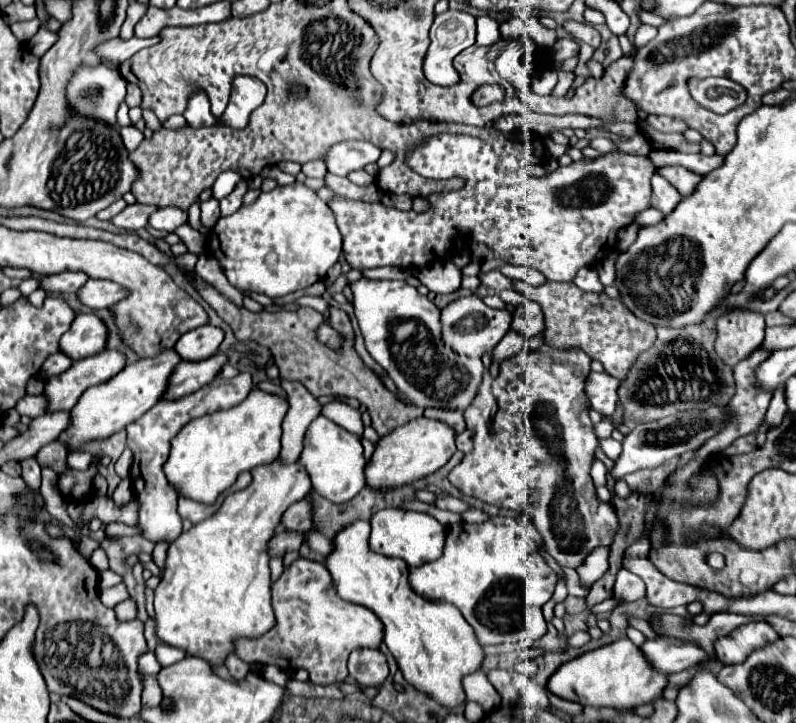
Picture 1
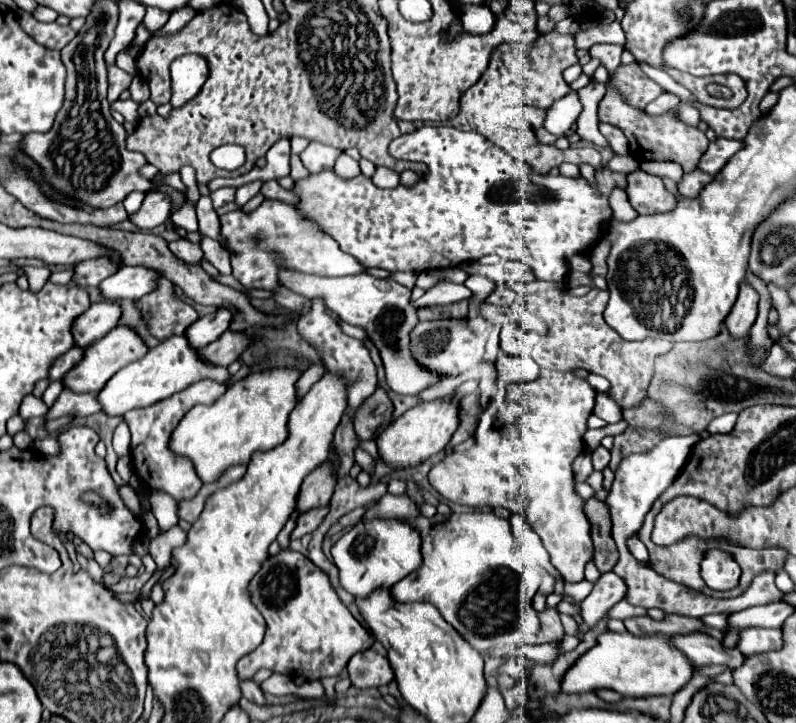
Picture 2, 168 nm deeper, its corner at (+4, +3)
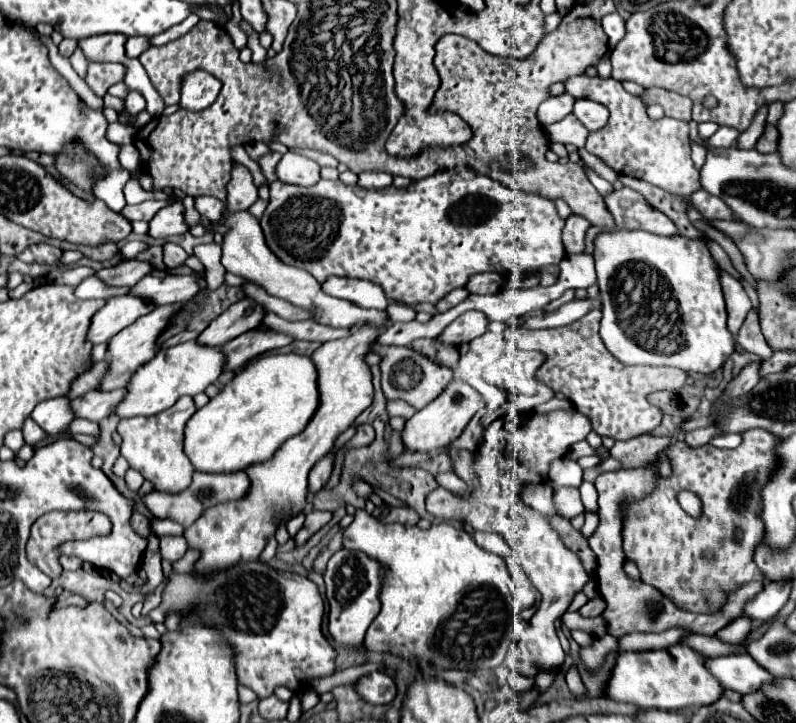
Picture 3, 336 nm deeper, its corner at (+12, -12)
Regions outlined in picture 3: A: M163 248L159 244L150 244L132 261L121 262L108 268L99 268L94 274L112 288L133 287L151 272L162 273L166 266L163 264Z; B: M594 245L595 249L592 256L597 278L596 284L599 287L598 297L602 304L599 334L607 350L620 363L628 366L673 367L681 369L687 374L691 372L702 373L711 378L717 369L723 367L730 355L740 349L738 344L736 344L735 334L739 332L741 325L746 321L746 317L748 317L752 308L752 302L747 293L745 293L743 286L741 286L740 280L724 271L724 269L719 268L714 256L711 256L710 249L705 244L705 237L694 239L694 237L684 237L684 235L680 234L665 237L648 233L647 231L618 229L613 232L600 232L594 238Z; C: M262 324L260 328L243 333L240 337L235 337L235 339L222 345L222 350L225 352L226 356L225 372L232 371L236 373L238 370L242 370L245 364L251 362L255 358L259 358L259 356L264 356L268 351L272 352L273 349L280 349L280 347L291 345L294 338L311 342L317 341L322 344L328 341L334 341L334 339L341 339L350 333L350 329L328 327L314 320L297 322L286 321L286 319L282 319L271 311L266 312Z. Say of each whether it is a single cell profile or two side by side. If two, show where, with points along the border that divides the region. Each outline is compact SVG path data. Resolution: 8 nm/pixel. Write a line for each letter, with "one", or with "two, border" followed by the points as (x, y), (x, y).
A: two, border (135, 258), (150, 262), (153, 265), (154, 271)
B: two, border (718, 267), (718, 279), (726, 311), (726, 327), (734, 336)
C: two, border (263, 325), (272, 326), (294, 337)

